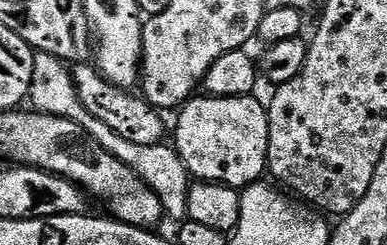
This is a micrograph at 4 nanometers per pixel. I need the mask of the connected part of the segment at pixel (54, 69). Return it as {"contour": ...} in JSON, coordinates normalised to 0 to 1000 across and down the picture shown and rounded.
{"contour":[[[93,212],[85,229],[83,355],[75,392],[78,424],[93,457],[137,465],[145,478],[183,486],[235,547],[271,612],[287,616],[313,661],[328,665],[333,682],[359,710],[411,796],[421,829],[424,861],[437,894],[465,910],[481,898],[488,861],[488,771],[499,751],[488,714],[488,690],[473,665],[450,596],[432,584],[413,592],[380,592],[331,580],[289,535],[276,502],[266,502],[240,457],[235,457],[209,408],[209,384],[191,339],[181,269],[121,212]]]}

